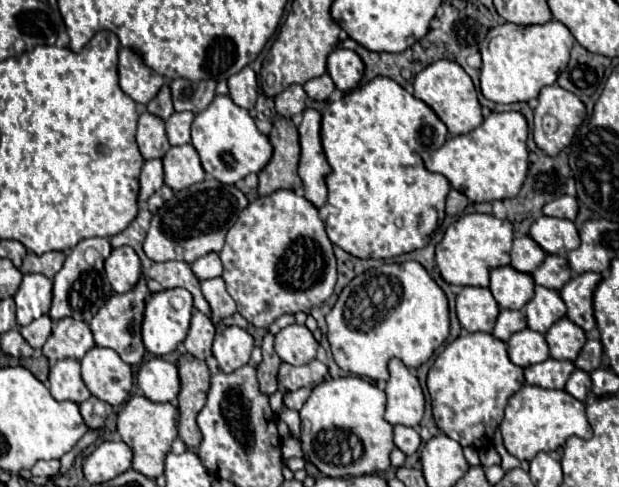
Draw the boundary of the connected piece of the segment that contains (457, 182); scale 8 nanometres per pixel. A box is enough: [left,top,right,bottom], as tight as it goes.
[423,111,529,203]

